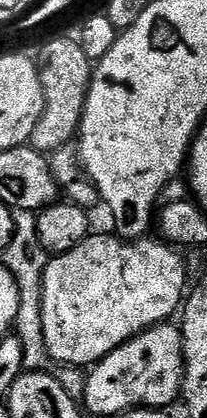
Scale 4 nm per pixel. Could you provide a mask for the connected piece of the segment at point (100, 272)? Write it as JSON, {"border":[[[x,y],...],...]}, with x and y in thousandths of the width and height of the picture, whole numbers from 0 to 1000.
{"border":[[[459,555],[449,562],[406,569],[367,591],[348,591],[348,600],[324,605],[285,605],[246,612],[222,641],[198,646],[193,679],[203,687],[203,821],[217,842],[242,842],[242,854],[300,878],[449,878],[473,866],[498,864],[541,840],[560,840],[560,830],[580,830],[599,821],[633,816],[657,801],[676,801],[705,787],[729,787],[744,778],[778,778],[816,770],[821,758],[865,746],[870,732],[884,727],[889,713],[908,701],[908,679],[899,682],[899,634],[879,627],[879,615],[845,589],[778,574],[749,572],[671,572],[657,577],[594,577],[565,562],[527,567],[512,557]]]}

